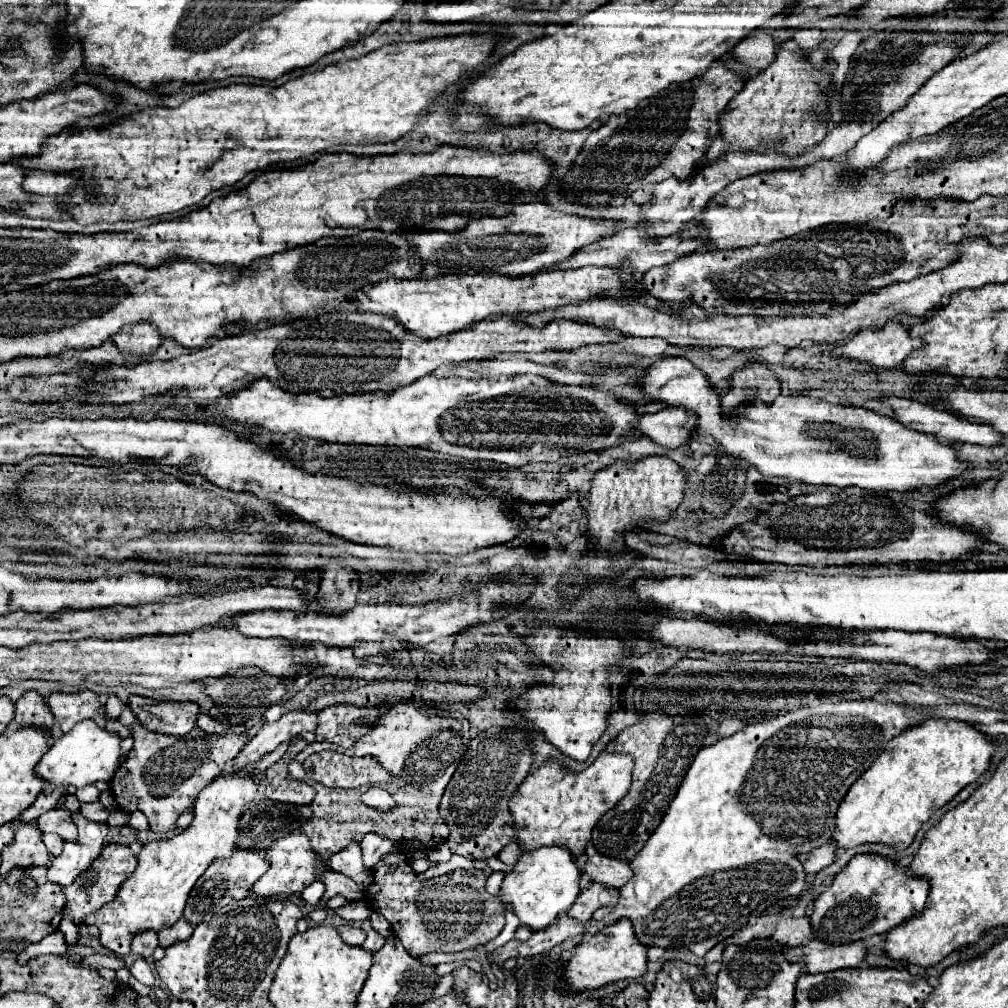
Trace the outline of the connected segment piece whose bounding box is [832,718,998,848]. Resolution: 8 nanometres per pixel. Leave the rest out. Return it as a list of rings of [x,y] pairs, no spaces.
[[[928,718],[922,724],[904,730],[900,736],[886,744],[884,756],[878,756],[876,762],[850,786],[848,796],[842,800],[836,812],[836,828],[832,840],[838,848],[854,848],[864,842],[884,842],[896,848],[910,846],[916,832],[934,810],[948,804],[964,786],[976,782],[984,772],[988,772],[996,746],[998,744],[988,734],[960,720]]]

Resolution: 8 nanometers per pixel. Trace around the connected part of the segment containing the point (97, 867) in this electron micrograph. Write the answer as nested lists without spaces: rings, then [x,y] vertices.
[[[106,844],[104,850],[102,850],[102,854],[96,858],[96,862],[84,874],[80,874],[76,878],[76,882],[72,882],[72,886],[64,888],[66,902],[70,906],[70,914],[72,914],[74,922],[80,924],[86,914],[96,912],[104,904],[112,902],[118,886],[126,880],[126,876],[134,868],[136,868],[136,856],[134,856],[134,852],[126,844]]]

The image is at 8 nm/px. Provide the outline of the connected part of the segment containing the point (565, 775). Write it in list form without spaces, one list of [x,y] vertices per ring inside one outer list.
[[[600,752],[598,758],[582,772],[572,772],[554,758],[546,760],[520,784],[510,800],[516,840],[522,850],[528,852],[540,846],[564,846],[574,856],[580,856],[600,816],[616,806],[624,792],[628,792],[630,778],[632,756],[620,756],[620,752]]]

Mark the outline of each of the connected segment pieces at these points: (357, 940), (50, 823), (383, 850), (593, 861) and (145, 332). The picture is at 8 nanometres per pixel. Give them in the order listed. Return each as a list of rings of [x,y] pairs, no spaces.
[[[344,924],[344,926],[338,928],[338,932],[340,932],[342,940],[344,940],[346,944],[352,944],[352,946],[362,946],[364,940],[366,940],[366,932],[364,932],[362,928],[356,928],[356,926]]]
[[[54,808],[44,812],[38,820],[36,826],[42,832],[54,832],[58,836],[62,836],[64,840],[76,840],[78,832],[76,832],[76,824],[70,818],[70,810],[66,808]]]
[[[374,832],[364,834],[360,844],[362,844],[362,854],[364,854],[362,858],[364,858],[364,864],[368,868],[372,868],[384,854],[400,850],[400,844],[396,844],[396,840],[388,840],[384,836],[376,836]]]
[[[588,844],[586,854],[588,854],[586,874],[594,882],[602,882],[606,886],[622,888],[632,878],[632,866],[630,866],[630,862],[602,856],[592,844]]]
[[[140,322],[140,324],[124,326],[116,336],[112,336],[112,342],[118,344],[118,348],[124,354],[142,356],[154,352],[160,346],[162,336],[156,332],[156,328],[152,328],[152,324]]]

